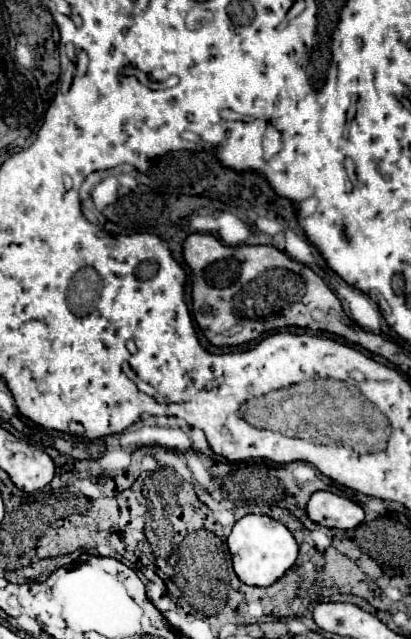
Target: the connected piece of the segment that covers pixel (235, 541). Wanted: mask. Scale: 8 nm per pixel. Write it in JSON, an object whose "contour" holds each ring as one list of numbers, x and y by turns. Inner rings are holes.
{"contour":[[244,515,230,533,230,555,238,579,246,585,268,587,278,581,296,561,298,543,286,525,268,515]]}

